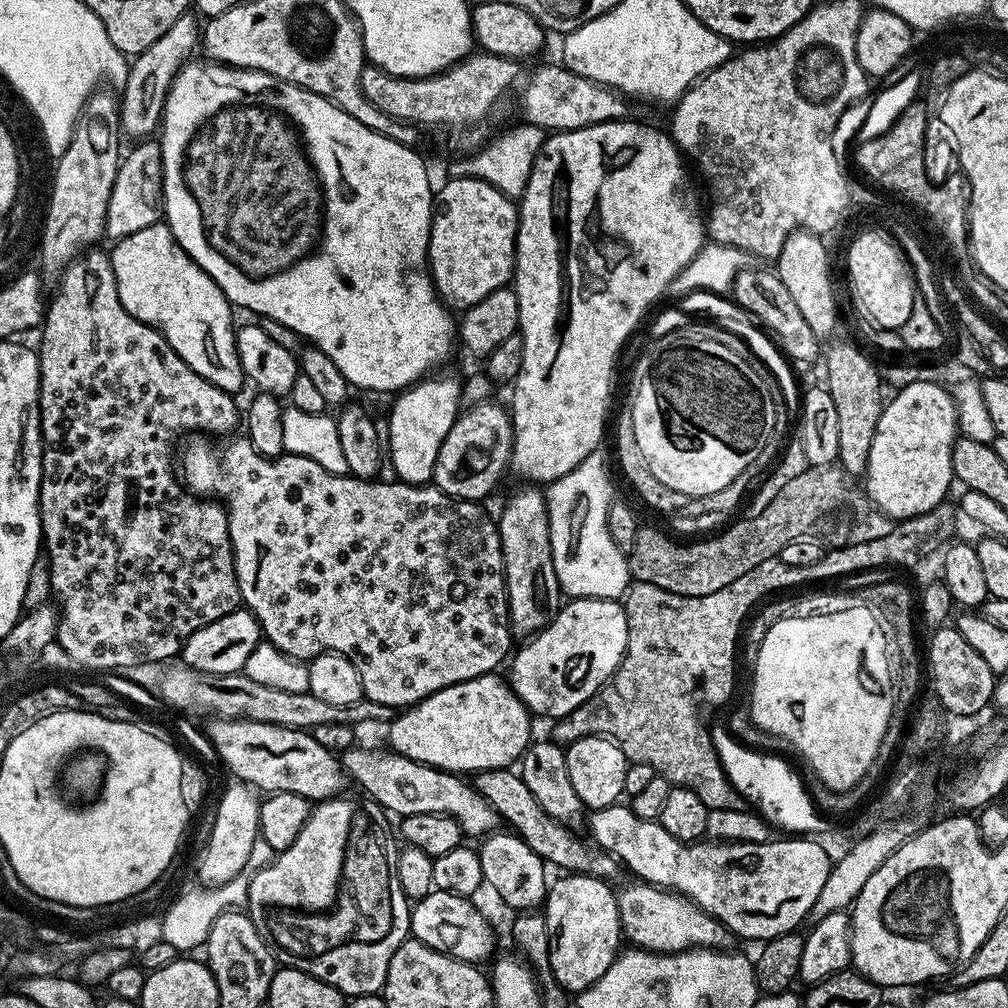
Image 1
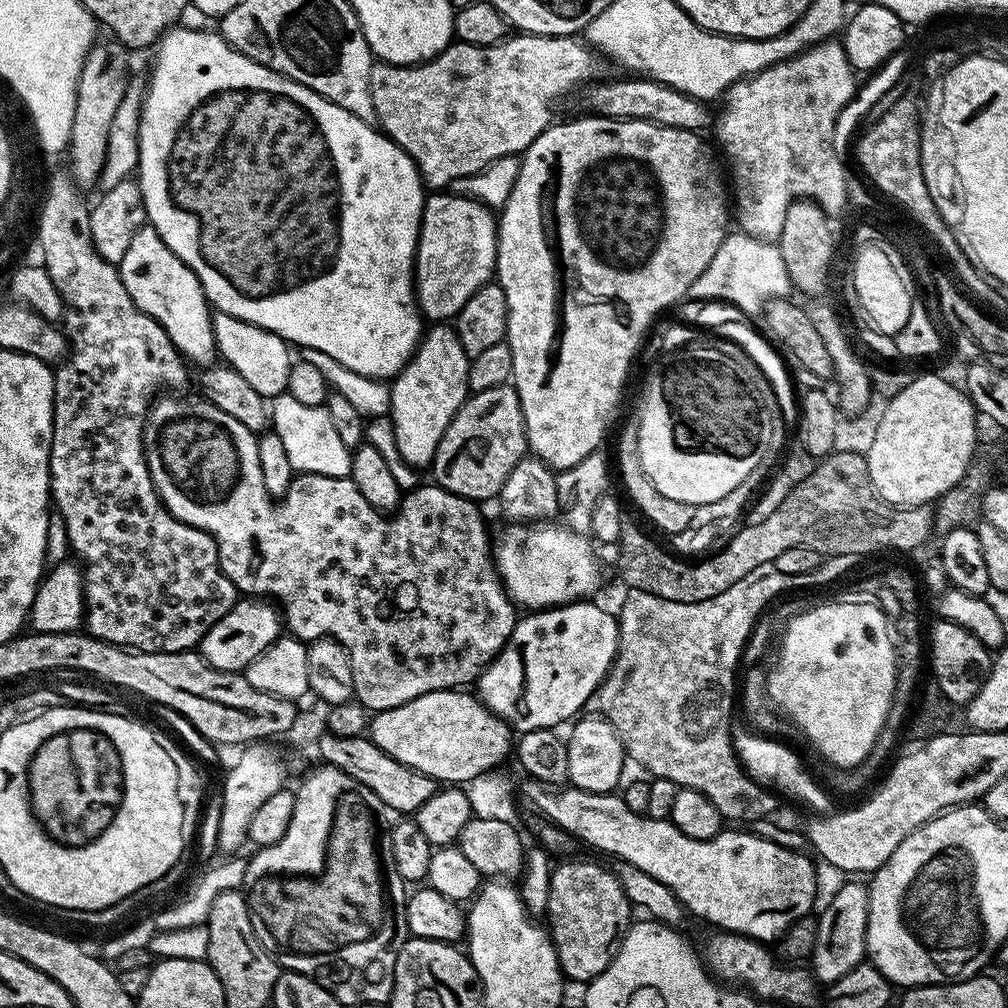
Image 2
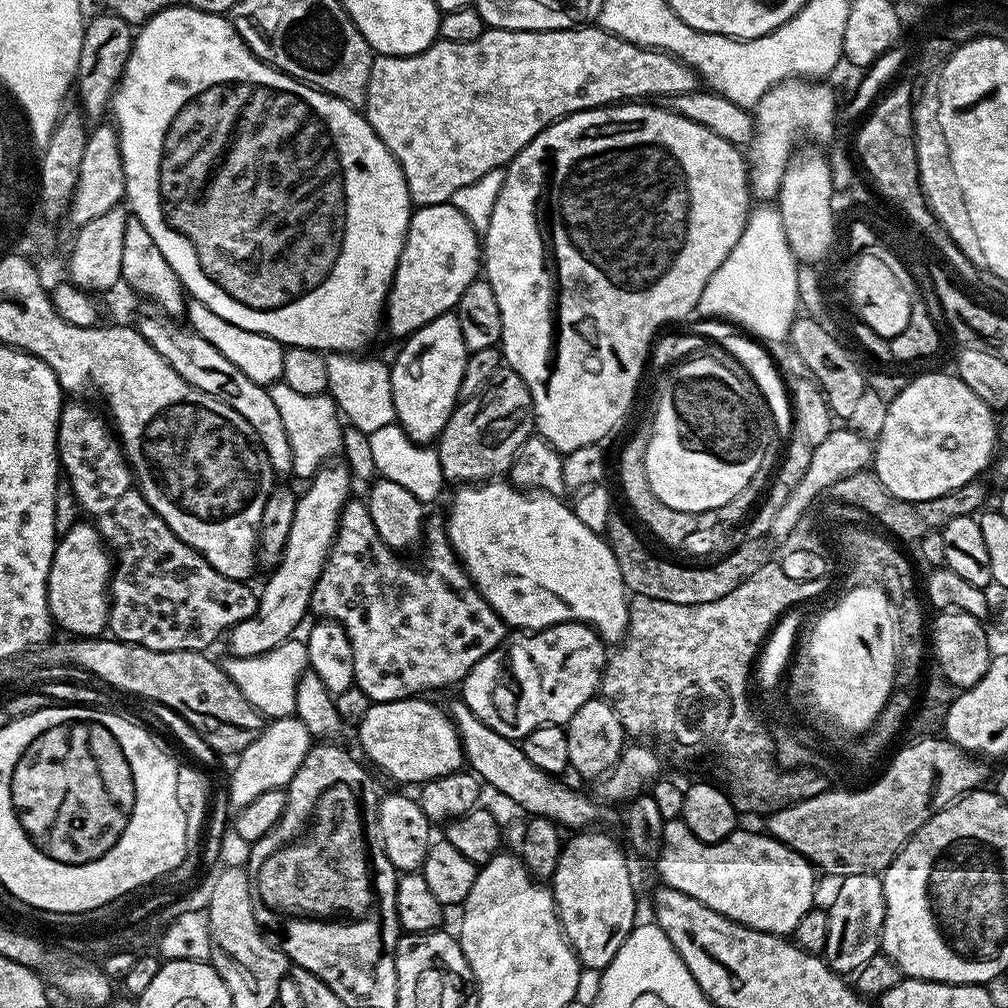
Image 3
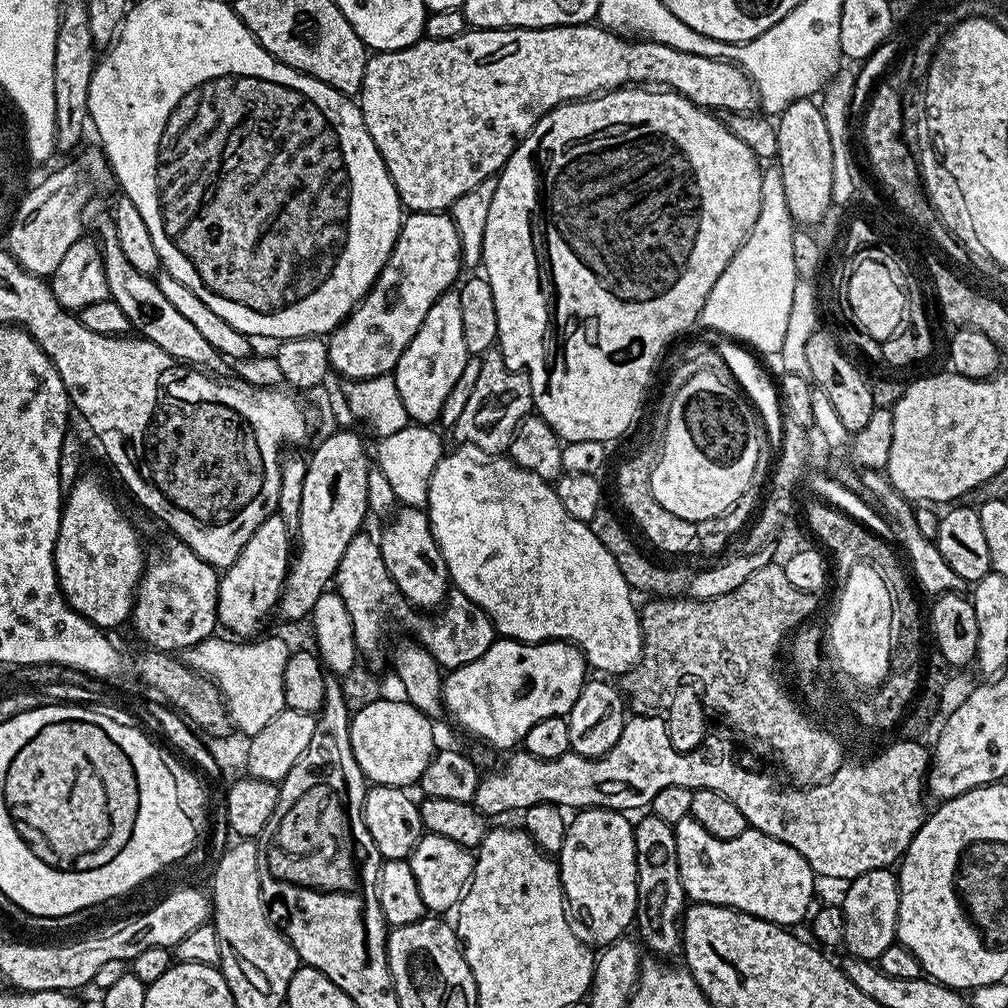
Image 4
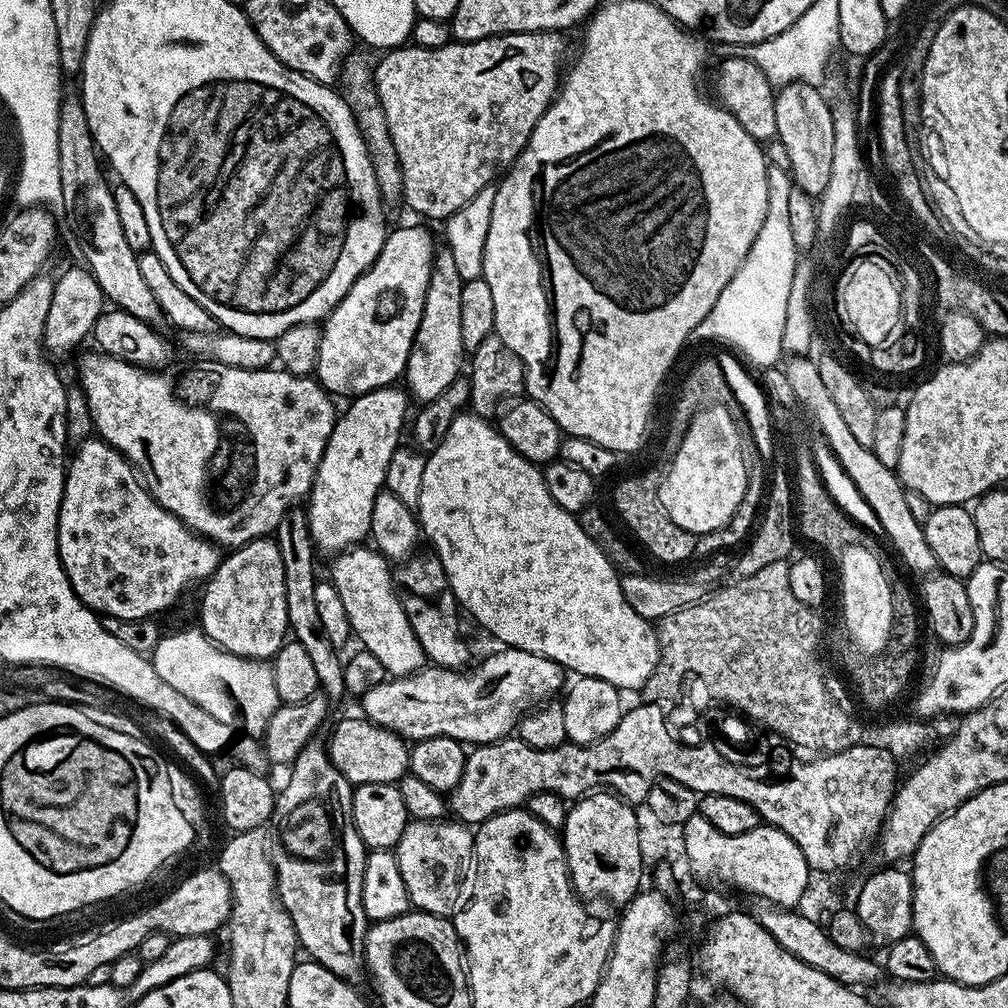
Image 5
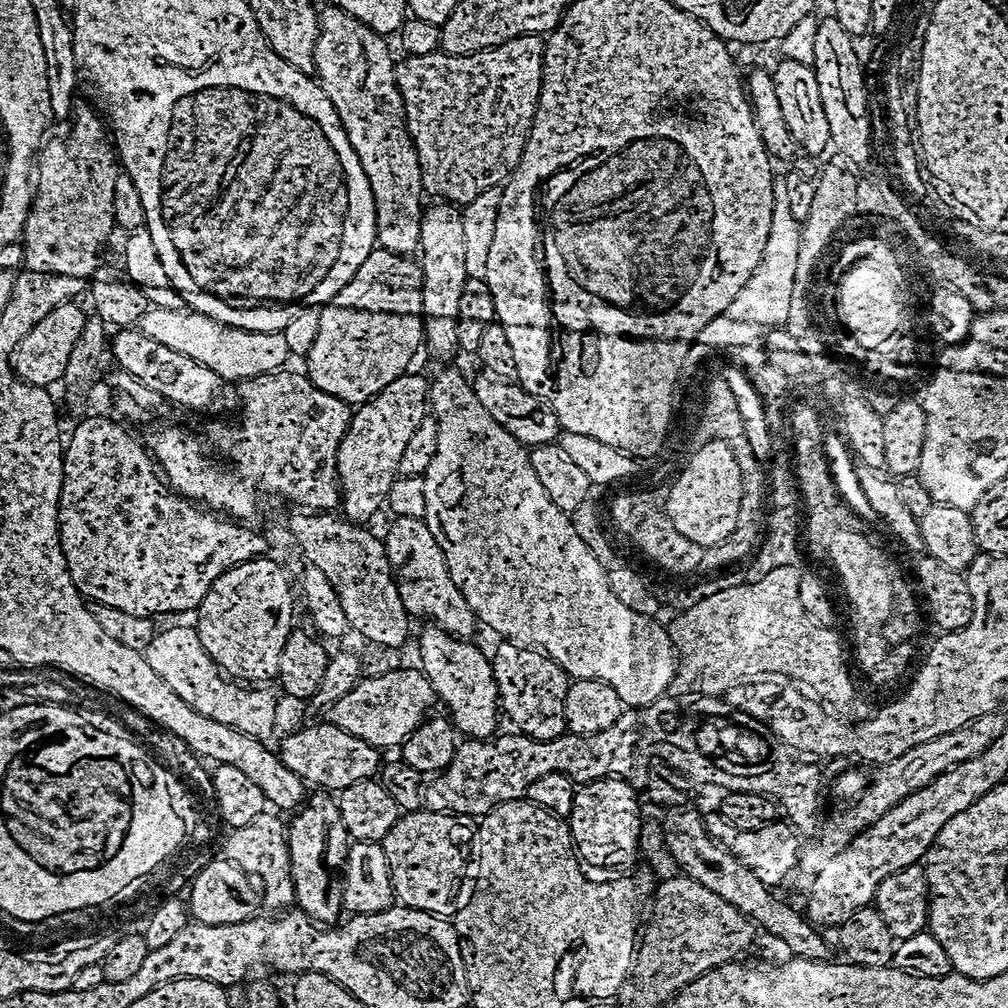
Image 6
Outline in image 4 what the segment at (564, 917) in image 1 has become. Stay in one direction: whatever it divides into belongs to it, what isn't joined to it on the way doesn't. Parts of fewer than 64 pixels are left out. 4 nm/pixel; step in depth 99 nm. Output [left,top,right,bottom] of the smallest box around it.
[558,808,636,946]

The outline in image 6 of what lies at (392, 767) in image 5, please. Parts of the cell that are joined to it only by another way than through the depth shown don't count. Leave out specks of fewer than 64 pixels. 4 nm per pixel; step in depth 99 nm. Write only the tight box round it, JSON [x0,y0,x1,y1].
[278,722,382,790]

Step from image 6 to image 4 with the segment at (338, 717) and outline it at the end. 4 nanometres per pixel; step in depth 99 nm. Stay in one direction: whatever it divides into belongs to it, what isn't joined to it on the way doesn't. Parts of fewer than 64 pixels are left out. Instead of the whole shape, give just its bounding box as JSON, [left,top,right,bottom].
[444,638,590,750]

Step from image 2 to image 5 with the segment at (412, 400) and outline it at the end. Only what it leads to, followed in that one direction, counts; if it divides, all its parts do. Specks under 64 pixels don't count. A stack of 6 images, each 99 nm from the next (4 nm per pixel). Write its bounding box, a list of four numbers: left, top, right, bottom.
[403,246,466,402]

